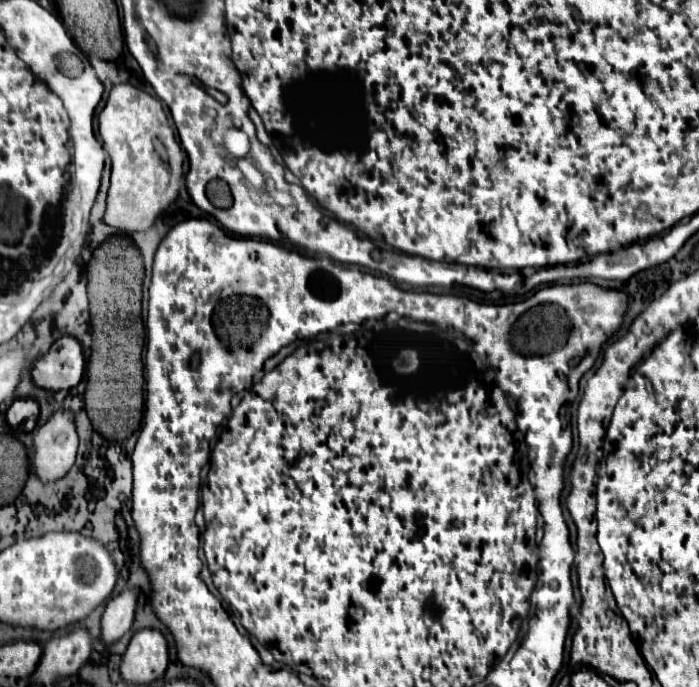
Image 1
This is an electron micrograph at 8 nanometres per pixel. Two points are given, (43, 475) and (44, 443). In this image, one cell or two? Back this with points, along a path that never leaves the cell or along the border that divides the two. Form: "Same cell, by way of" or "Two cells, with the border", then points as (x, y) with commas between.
Same cell, by way of (45, 459)

